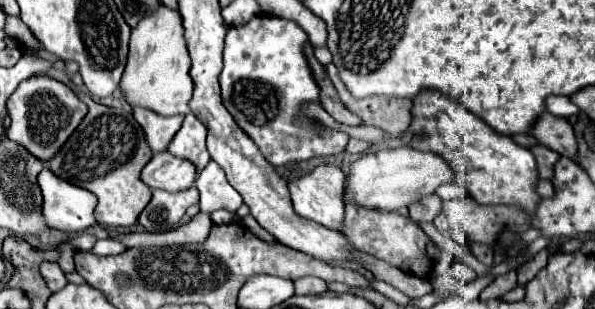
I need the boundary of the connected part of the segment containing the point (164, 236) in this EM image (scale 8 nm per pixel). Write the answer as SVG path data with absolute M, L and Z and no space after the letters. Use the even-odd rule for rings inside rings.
M199 214L195 218L191 218L189 224L183 224L175 230L167 230L167 232L141 232L141 234L125 234L121 236L119 240L125 244L125 246L137 246L137 248L143 248L143 246L181 246L181 244L201 244L207 240L209 236L209 230L211 230L213 222L211 222L211 216L209 214Z

